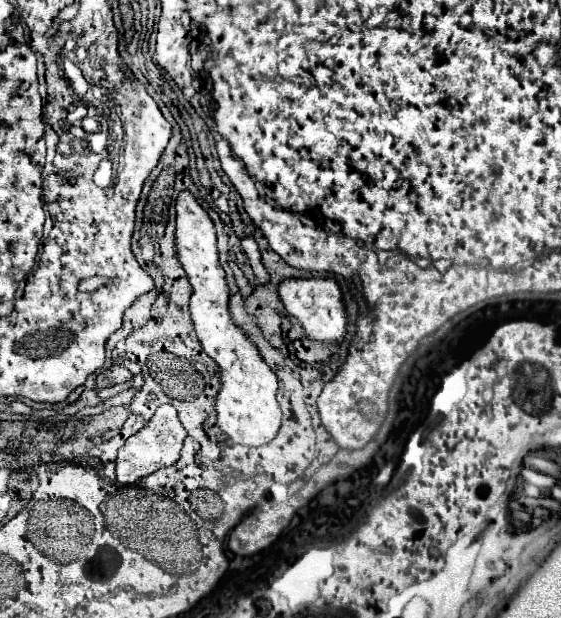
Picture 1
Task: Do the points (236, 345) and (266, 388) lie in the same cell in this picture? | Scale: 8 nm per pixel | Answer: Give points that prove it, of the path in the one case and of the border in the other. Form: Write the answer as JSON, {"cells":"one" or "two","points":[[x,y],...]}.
{"cells":"one","points":[[256,365]]}

